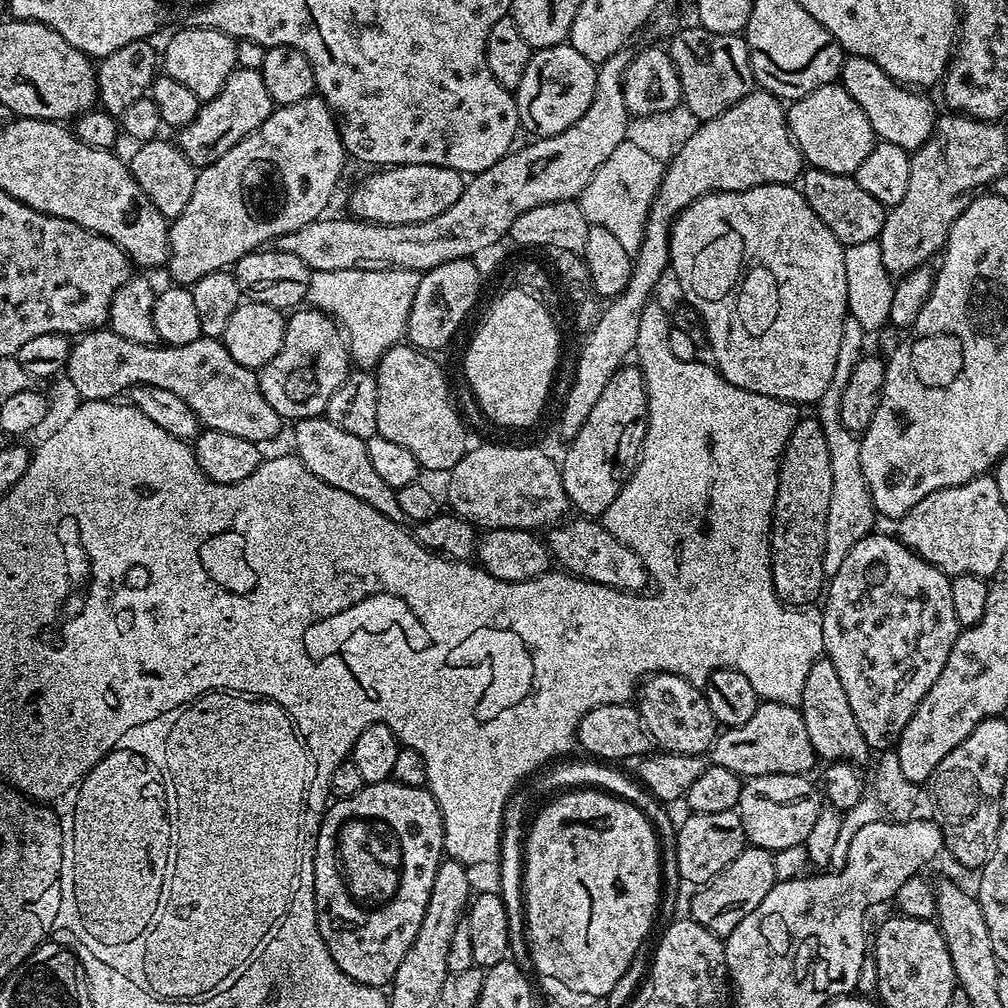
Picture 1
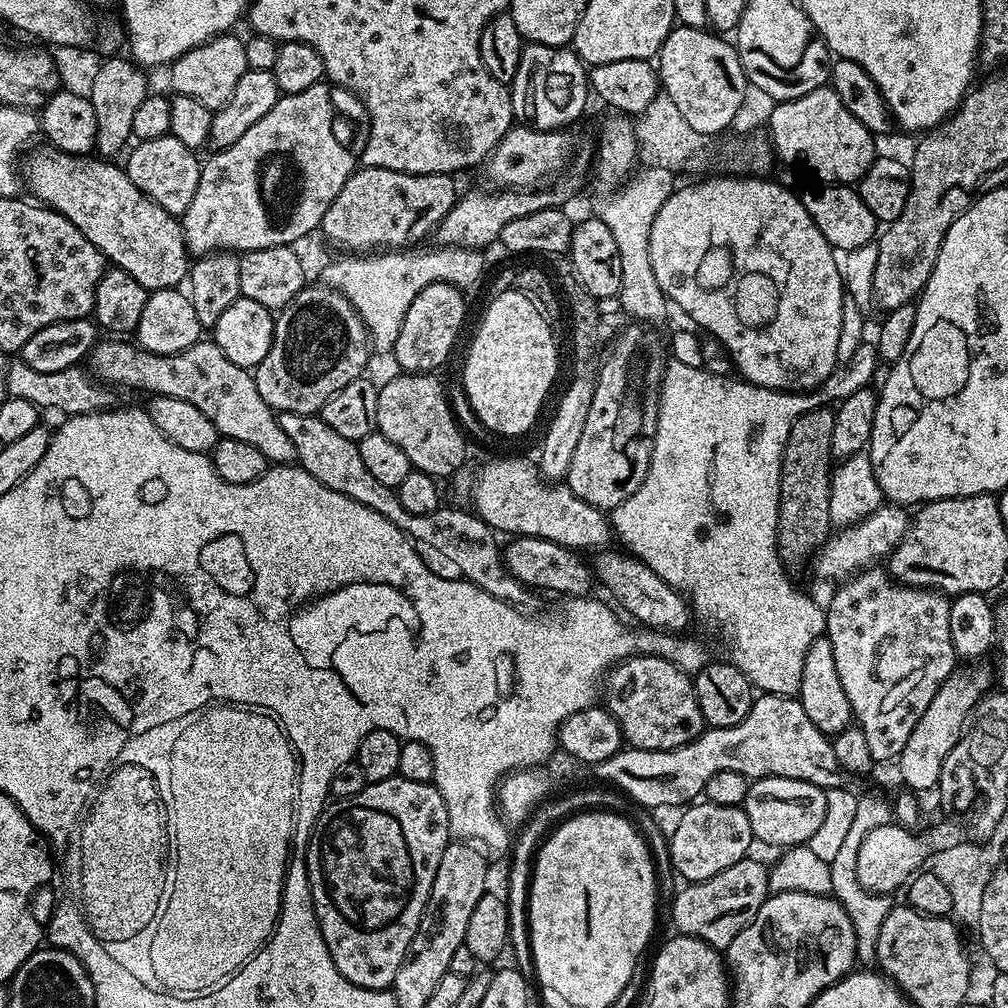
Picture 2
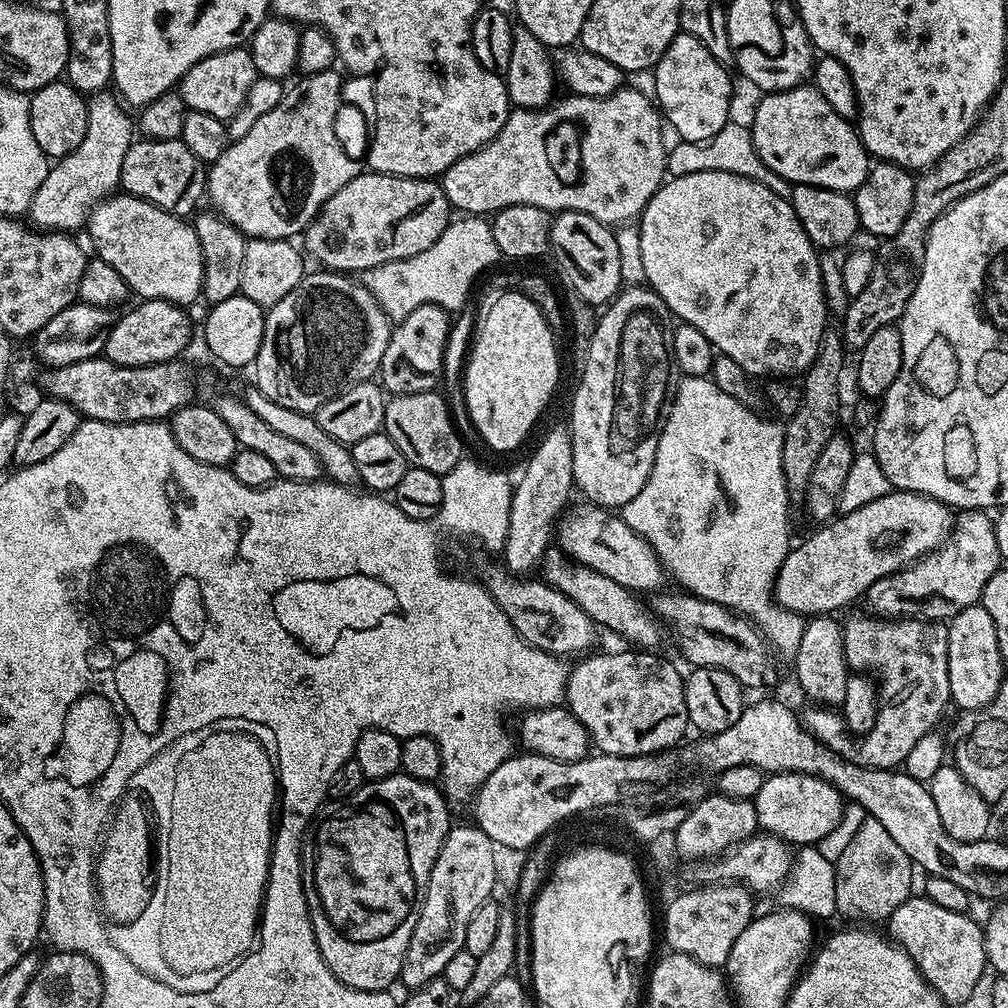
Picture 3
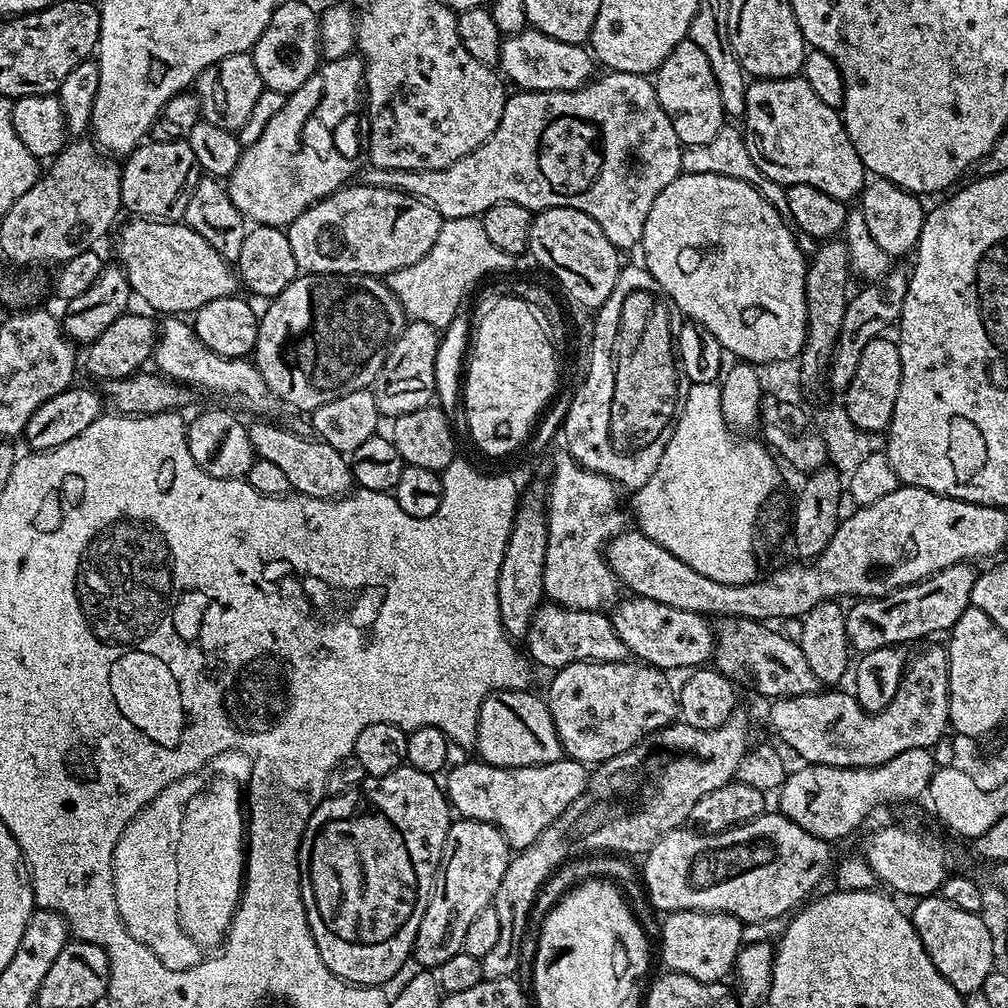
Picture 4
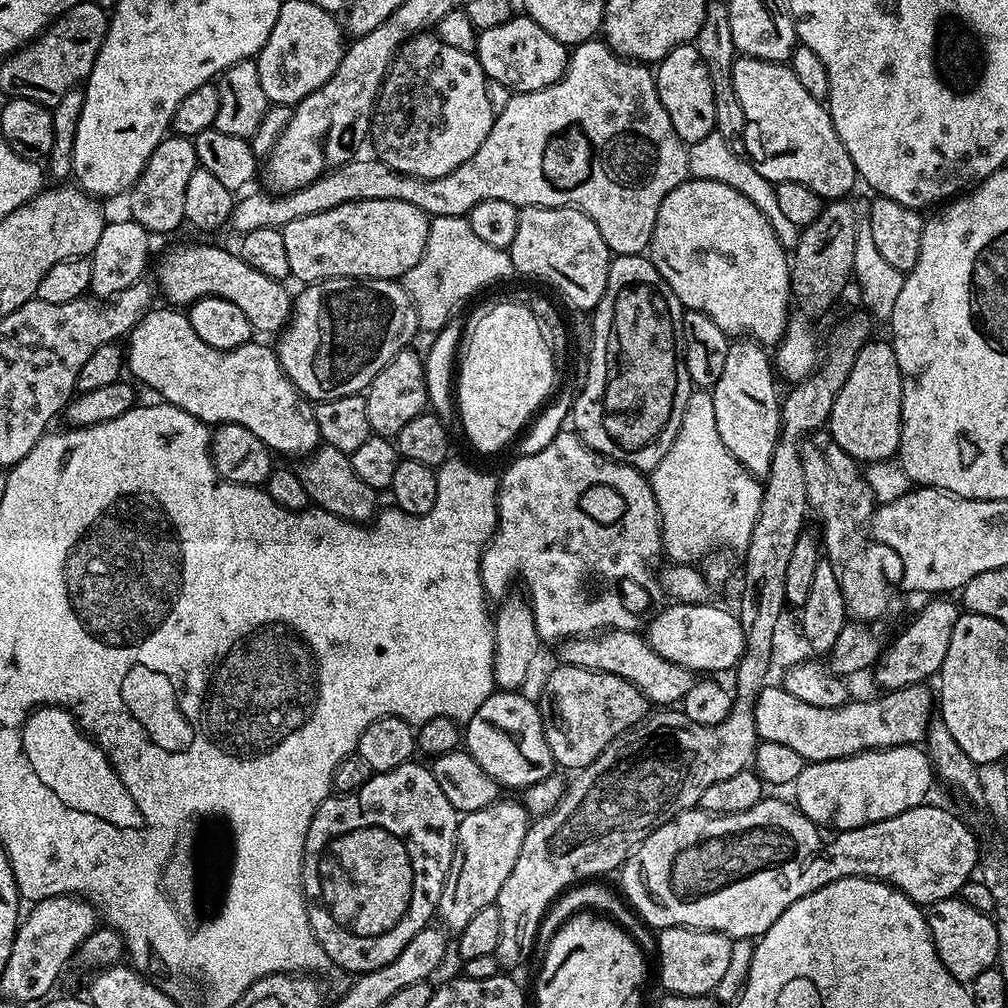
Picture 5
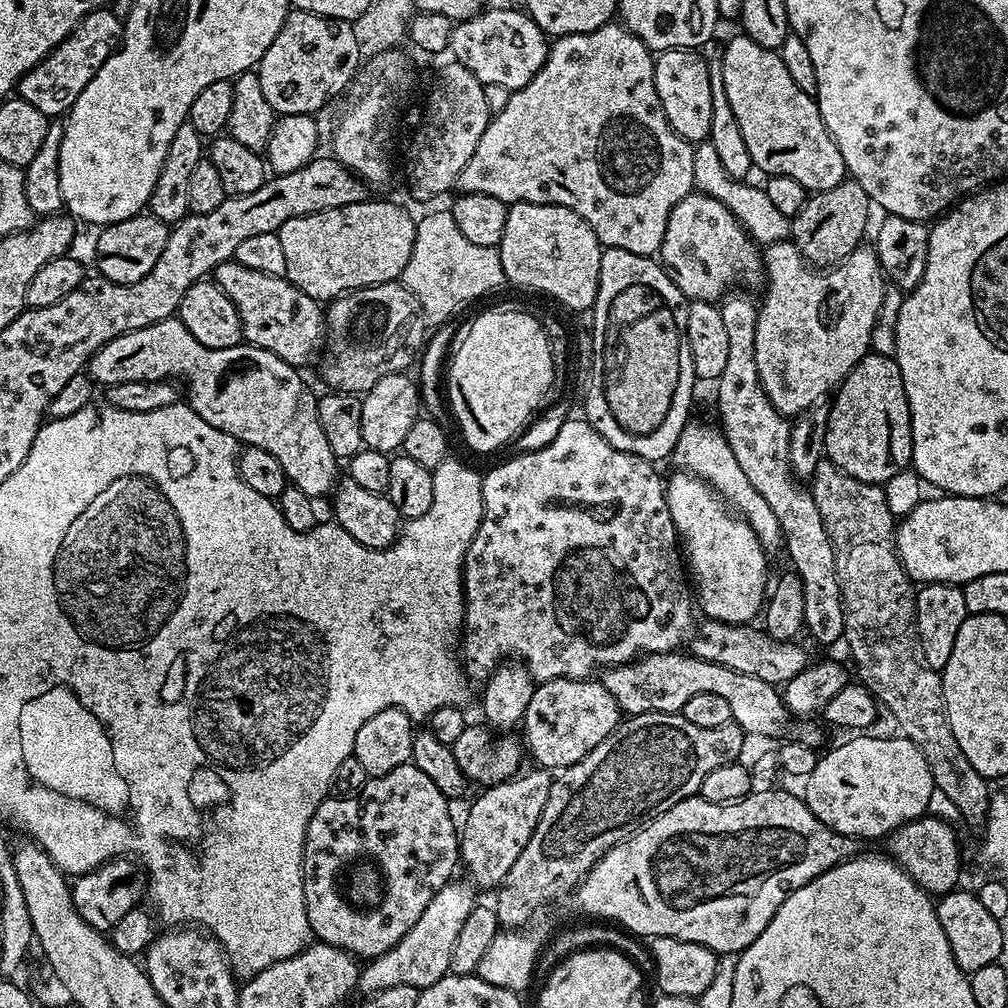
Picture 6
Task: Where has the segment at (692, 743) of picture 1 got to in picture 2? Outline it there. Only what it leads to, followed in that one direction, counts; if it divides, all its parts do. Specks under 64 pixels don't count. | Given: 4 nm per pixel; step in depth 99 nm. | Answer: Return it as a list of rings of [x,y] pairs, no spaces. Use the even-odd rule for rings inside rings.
[[[637,654],[619,661],[607,673],[606,679],[603,681],[602,700],[608,712],[618,722],[623,743],[629,748],[674,750],[678,746],[696,740],[706,728],[702,718],[702,710],[698,706],[693,677],[689,673],[683,672],[673,661],[661,656]]]

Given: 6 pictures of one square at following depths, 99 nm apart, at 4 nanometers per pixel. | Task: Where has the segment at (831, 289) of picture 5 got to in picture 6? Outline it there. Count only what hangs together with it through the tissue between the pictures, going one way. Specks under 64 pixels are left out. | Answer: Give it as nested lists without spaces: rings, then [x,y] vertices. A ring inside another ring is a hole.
[[[845,178],[838,186],[830,190],[822,190],[809,195],[807,202],[798,210],[796,216],[791,217],[791,241],[809,265],[820,270],[827,270],[835,265],[841,264],[853,250],[865,243],[864,231],[868,228],[868,208],[870,201],[866,190],[858,186],[858,182],[851,178]]]

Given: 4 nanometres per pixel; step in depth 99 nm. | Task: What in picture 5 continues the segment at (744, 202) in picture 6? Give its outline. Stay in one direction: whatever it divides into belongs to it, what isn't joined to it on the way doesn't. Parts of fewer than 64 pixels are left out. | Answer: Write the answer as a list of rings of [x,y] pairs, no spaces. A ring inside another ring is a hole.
[[[712,131],[706,138],[700,139],[698,142],[687,147],[687,168],[689,175],[696,180],[718,181],[728,186],[734,187],[739,193],[749,198],[750,202],[754,202],[754,206],[765,214],[770,222],[774,232],[778,235],[778,240],[782,242],[785,251],[795,251],[800,237],[799,228],[794,226],[794,222],[787,221],[783,216],[782,210],[779,209],[777,202],[776,187],[771,180],[768,180],[758,174],[751,161],[745,157],[741,158],[735,153],[733,145],[728,144],[724,138],[716,131]]]

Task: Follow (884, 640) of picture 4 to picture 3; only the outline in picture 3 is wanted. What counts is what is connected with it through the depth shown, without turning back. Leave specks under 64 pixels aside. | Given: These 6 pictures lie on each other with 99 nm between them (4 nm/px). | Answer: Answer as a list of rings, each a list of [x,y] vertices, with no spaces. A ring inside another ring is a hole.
[[[961,511],[943,544],[900,572],[878,578],[878,582],[868,588],[867,611],[877,618],[947,622],[966,610],[966,606],[979,604],[986,582],[1002,567],[992,522],[993,517],[987,511]]]

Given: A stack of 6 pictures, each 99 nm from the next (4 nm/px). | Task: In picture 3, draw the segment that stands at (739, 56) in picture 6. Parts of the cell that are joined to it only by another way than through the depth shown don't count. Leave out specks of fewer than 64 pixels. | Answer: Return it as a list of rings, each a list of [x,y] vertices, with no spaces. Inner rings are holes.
[[[814,86],[787,88],[759,97],[750,121],[754,150],[774,174],[794,184],[855,193],[868,176],[870,157],[852,120],[834,114]]]

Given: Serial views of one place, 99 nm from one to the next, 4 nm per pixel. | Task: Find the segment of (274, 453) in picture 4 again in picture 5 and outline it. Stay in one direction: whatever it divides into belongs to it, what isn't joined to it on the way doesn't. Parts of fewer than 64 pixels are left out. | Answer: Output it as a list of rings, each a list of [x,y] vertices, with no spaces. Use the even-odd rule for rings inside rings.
[[[321,443],[320,447],[301,464],[304,465],[298,468],[300,481],[309,501],[319,511],[329,512],[344,520],[351,520],[354,524],[364,524],[375,517],[378,511],[377,489],[366,486],[366,482],[362,482],[362,478],[358,478],[358,474],[354,474],[354,466],[349,453],[334,450],[334,446]]]

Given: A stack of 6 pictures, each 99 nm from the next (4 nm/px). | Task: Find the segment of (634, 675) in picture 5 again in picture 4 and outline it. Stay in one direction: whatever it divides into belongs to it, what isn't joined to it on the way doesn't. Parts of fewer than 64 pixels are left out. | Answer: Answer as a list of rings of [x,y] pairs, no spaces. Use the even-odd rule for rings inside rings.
[[[545,602],[532,615],[530,630],[526,637],[527,655],[533,665],[541,664],[544,668],[555,670],[565,668],[574,662],[618,662],[629,659],[627,646],[618,638],[612,625],[611,615],[597,610],[578,610],[563,608],[560,604]]]

